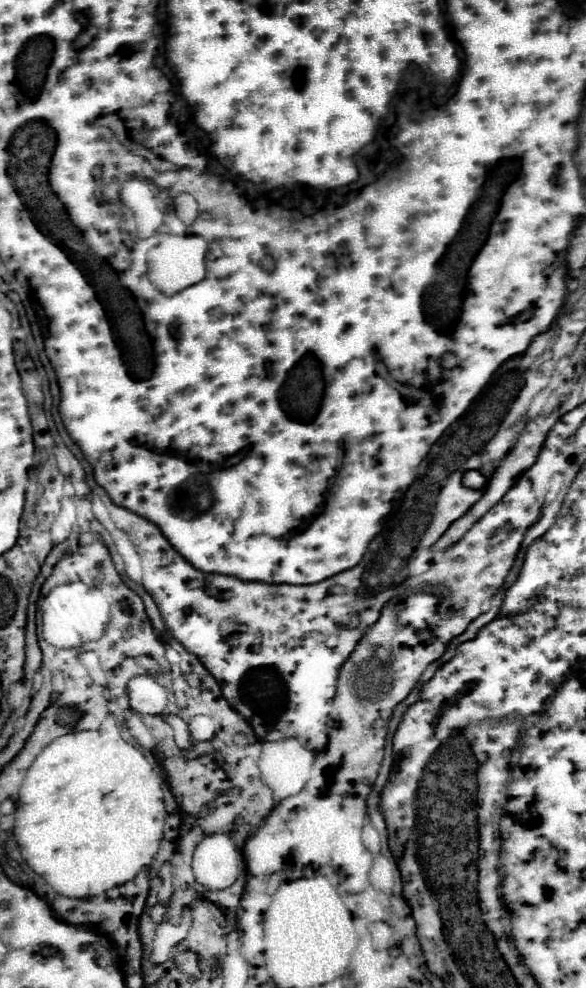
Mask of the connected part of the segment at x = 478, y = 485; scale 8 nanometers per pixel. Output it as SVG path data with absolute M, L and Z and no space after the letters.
M466 471L462 483L466 487L470 487L470 489L482 489L486 485L486 479L484 479L484 475L480 471Z

